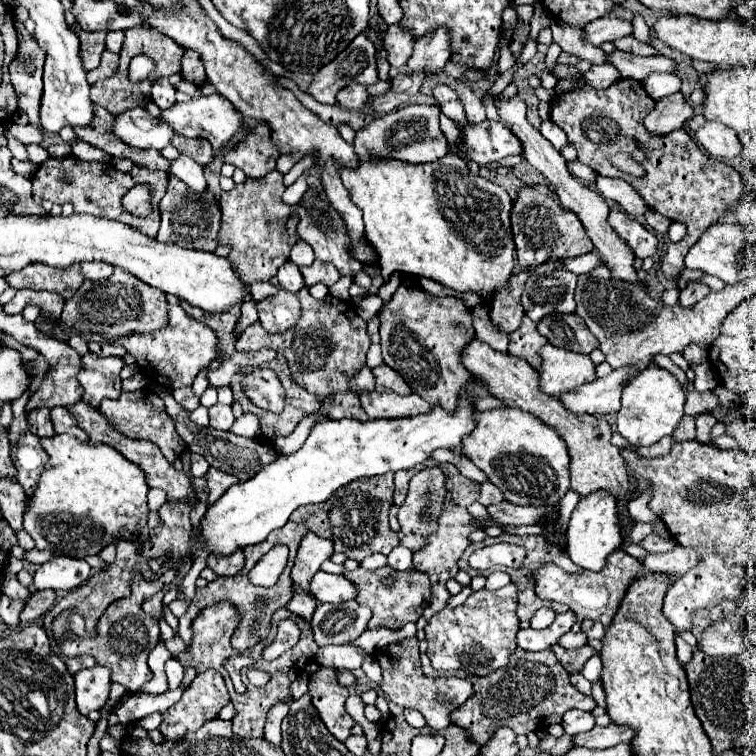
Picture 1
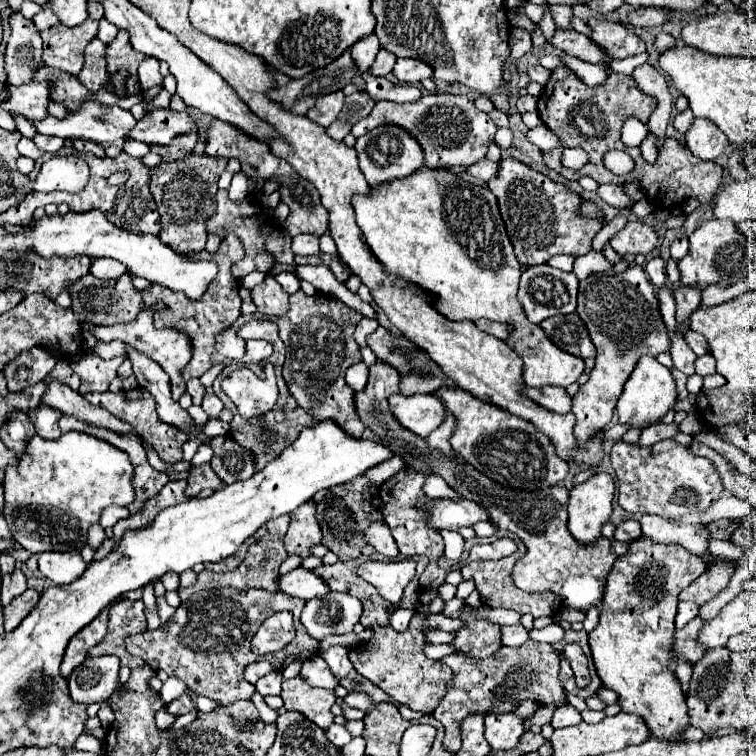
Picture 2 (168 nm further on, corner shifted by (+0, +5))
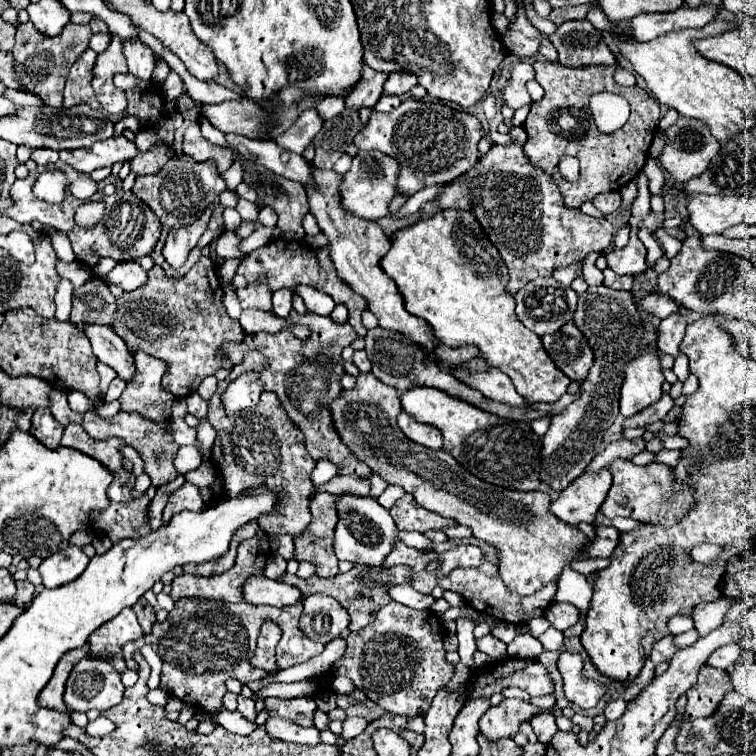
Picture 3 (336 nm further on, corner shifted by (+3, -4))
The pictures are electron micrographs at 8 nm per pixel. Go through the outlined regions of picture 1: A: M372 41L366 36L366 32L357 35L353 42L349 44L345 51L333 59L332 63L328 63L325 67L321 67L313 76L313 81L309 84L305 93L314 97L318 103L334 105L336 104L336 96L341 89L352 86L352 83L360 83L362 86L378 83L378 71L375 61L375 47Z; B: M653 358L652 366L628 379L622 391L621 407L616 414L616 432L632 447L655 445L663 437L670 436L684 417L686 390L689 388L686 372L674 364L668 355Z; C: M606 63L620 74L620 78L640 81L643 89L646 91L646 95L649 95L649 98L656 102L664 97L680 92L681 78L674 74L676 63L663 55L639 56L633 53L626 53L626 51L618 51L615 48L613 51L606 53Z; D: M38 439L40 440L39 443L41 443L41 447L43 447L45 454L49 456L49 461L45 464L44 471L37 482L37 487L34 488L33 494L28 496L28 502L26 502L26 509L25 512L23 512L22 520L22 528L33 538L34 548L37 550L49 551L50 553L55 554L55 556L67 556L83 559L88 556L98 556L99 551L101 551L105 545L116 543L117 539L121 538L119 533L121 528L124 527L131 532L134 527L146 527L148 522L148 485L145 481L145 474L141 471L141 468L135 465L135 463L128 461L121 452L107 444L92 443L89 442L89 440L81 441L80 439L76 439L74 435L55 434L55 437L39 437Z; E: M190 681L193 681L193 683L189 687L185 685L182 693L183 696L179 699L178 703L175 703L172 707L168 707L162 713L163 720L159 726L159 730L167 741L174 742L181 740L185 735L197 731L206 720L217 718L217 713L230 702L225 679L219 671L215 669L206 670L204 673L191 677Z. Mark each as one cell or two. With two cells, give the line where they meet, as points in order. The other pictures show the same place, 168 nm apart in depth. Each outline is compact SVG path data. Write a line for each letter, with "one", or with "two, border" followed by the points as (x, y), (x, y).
A: one
B: two, border (654, 364), (668, 370), (685, 390)
C: two, border (673, 73), (650, 72), (640, 82)
D: one
E: one

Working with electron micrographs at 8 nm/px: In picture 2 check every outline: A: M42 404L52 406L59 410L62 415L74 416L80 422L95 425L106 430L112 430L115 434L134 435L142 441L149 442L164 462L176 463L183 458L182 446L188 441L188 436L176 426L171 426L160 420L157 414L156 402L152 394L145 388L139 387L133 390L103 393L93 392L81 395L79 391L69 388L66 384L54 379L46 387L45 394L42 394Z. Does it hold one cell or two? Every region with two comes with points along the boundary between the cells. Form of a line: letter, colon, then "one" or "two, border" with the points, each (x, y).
A: two, border (84, 395), (94, 405), (100, 406), (114, 416), (126, 421), (138, 436)

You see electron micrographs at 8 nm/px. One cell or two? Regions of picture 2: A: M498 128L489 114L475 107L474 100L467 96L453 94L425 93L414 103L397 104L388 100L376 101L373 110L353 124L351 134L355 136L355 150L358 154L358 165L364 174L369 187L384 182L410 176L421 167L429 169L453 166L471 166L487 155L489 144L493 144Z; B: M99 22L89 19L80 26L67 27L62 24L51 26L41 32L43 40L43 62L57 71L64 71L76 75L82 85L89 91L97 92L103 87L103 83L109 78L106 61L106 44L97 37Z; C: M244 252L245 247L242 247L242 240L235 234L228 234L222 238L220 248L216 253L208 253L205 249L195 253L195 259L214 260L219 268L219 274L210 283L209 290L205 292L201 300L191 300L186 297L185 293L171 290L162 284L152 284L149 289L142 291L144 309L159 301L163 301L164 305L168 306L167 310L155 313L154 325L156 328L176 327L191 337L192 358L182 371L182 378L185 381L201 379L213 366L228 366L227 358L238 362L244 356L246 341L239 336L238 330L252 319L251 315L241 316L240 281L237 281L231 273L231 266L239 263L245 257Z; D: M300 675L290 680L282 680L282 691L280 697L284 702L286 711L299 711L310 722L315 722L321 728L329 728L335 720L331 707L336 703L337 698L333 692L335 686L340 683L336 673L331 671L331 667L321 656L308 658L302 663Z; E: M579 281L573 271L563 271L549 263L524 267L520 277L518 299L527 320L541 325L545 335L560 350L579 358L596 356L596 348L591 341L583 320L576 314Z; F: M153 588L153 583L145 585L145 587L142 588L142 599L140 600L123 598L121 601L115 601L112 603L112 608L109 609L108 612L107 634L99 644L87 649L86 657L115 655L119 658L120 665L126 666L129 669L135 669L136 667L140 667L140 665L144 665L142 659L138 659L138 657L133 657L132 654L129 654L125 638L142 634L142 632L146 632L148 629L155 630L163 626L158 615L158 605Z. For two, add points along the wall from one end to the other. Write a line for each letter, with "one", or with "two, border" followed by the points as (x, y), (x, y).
A: two, border (356, 139), (376, 125), (400, 125), (421, 146), (424, 152), (424, 164)
B: two, border (95, 36), (84, 48), (84, 62), (76, 75)
C: two, border (240, 315), (215, 339), (216, 349), (227, 357)
D: two, border (300, 675), (310, 684), (332, 689)
E: two, border (575, 312), (572, 311), (568, 314), (557, 313), (544, 319), (540, 324)
F: two, border (142, 599), (144, 614), (148, 628)

